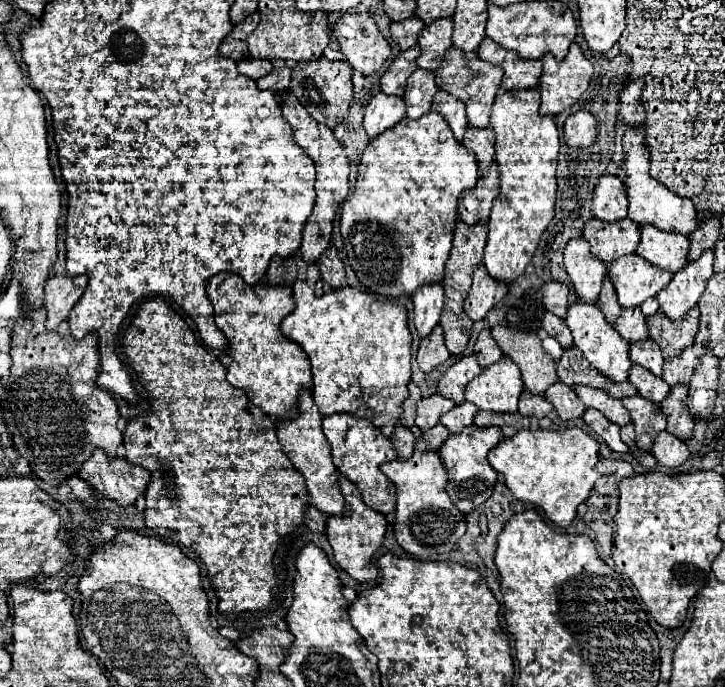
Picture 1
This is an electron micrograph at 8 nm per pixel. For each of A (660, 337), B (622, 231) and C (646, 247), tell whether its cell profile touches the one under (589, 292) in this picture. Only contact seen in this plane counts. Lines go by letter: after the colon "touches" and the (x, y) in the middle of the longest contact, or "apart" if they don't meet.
A: apart
B: touches (591, 253)
C: apart

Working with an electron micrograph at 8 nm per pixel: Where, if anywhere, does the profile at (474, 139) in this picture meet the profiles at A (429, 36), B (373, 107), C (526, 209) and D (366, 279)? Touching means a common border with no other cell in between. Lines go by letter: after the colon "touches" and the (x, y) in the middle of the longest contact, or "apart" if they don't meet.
A: apart
B: apart
C: touches (494, 140)
D: touches (473, 154)

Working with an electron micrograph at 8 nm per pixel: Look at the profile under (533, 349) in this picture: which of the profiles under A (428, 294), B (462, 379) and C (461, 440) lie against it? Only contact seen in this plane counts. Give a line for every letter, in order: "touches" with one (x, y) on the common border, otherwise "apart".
A: apart
B: apart
C: apart

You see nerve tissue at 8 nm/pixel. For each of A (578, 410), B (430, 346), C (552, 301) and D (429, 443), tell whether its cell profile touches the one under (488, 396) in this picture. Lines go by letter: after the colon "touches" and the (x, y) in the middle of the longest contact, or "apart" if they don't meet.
A: apart
B: apart
C: apart
D: apart

